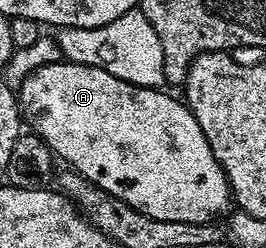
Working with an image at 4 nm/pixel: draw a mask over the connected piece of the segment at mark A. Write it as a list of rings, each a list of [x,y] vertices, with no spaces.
[[[61,60],[30,72],[30,76],[26,76],[26,80],[20,85],[18,101],[23,121],[27,125],[28,122],[32,125],[31,133],[42,139],[57,159],[65,158],[69,162],[67,165],[73,171],[79,173],[86,181],[92,182],[97,188],[104,190],[110,197],[125,202],[130,208],[136,209],[145,216],[154,217],[156,220],[181,221],[187,224],[215,223],[217,220],[223,219],[233,205],[232,192],[228,189],[228,178],[224,175],[224,169],[218,164],[202,128],[198,128],[198,120],[194,120],[191,110],[179,97],[177,97],[178,99],[171,98],[170,95],[163,94],[164,92],[160,88],[135,86],[126,80],[118,80],[118,76],[110,76],[110,72],[106,72],[102,68]]]

